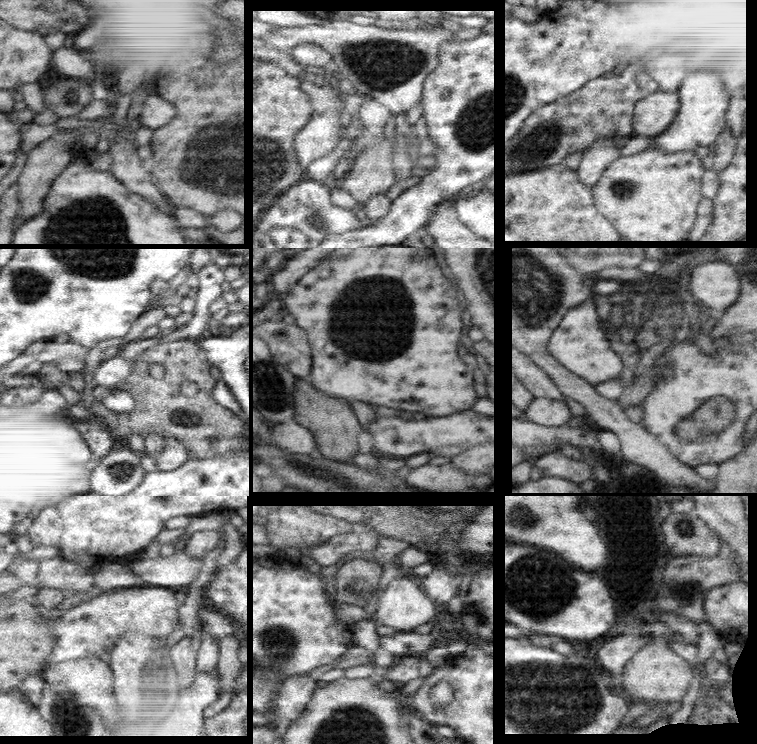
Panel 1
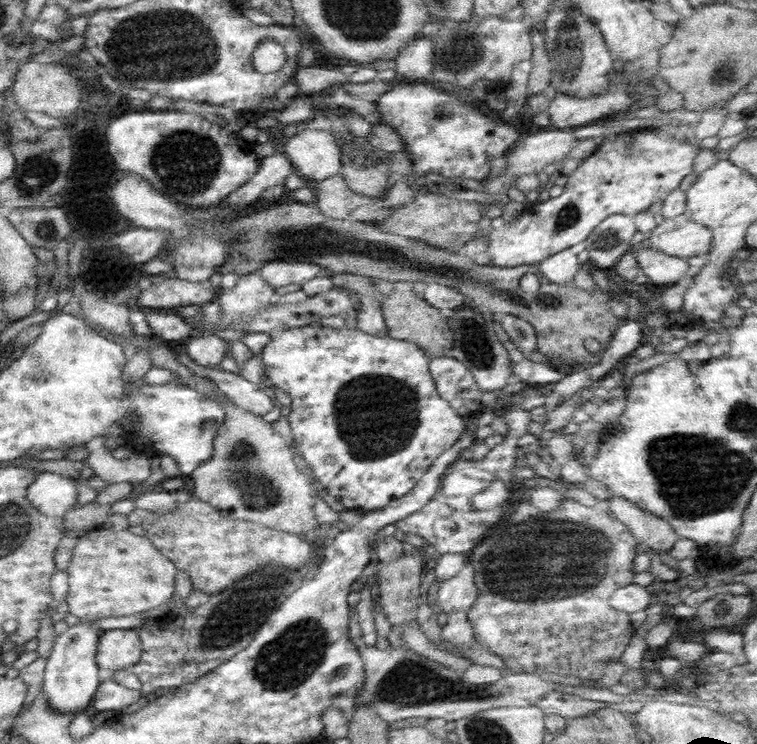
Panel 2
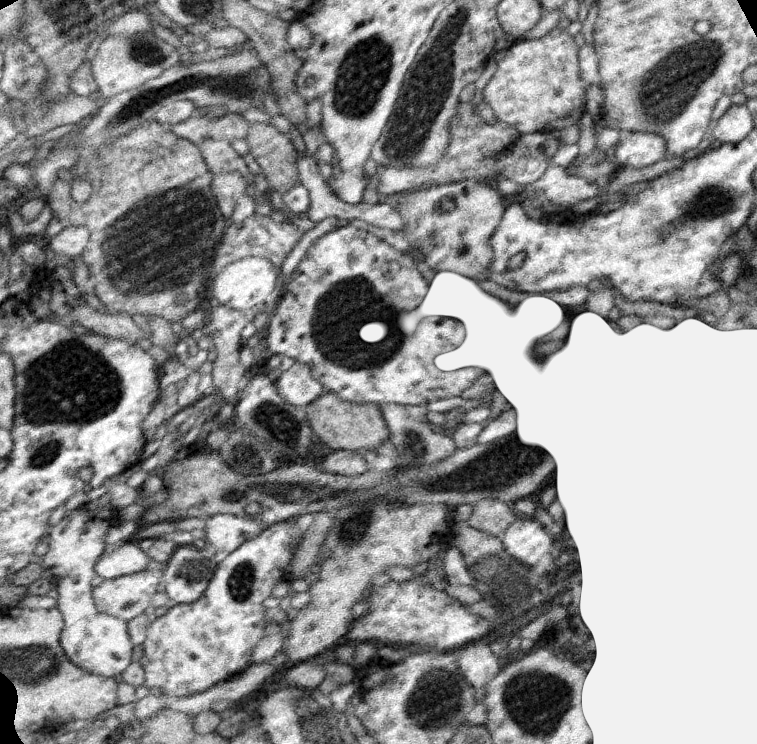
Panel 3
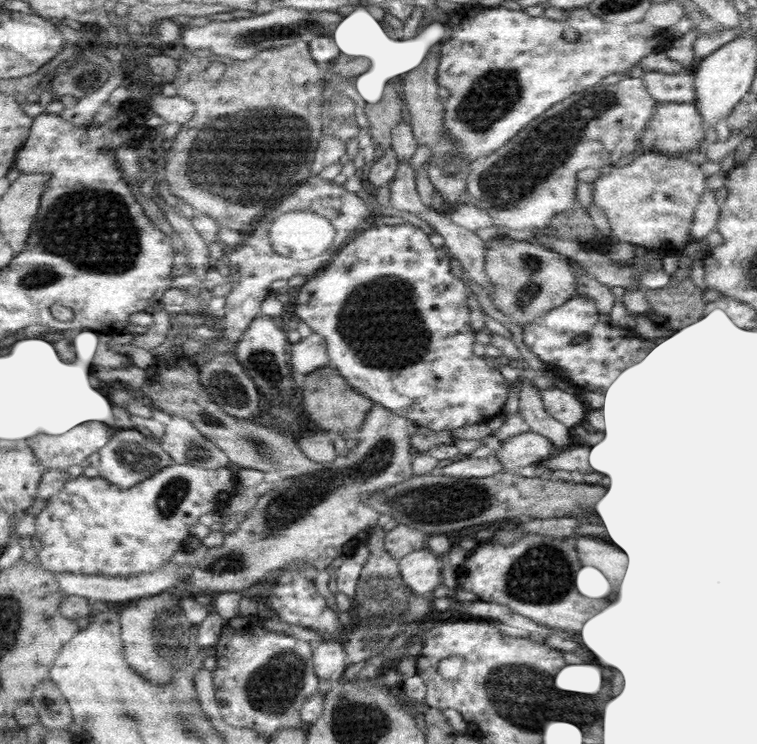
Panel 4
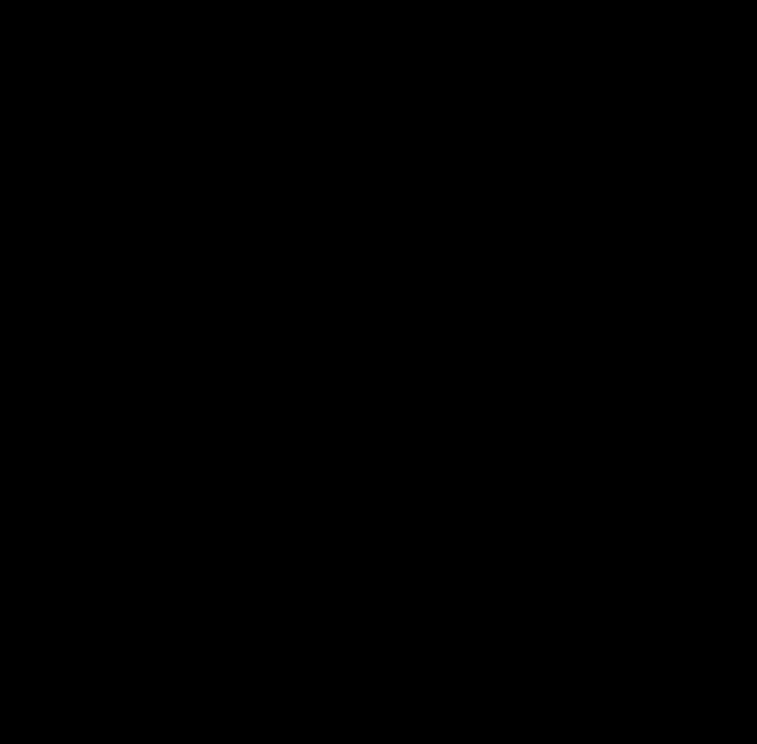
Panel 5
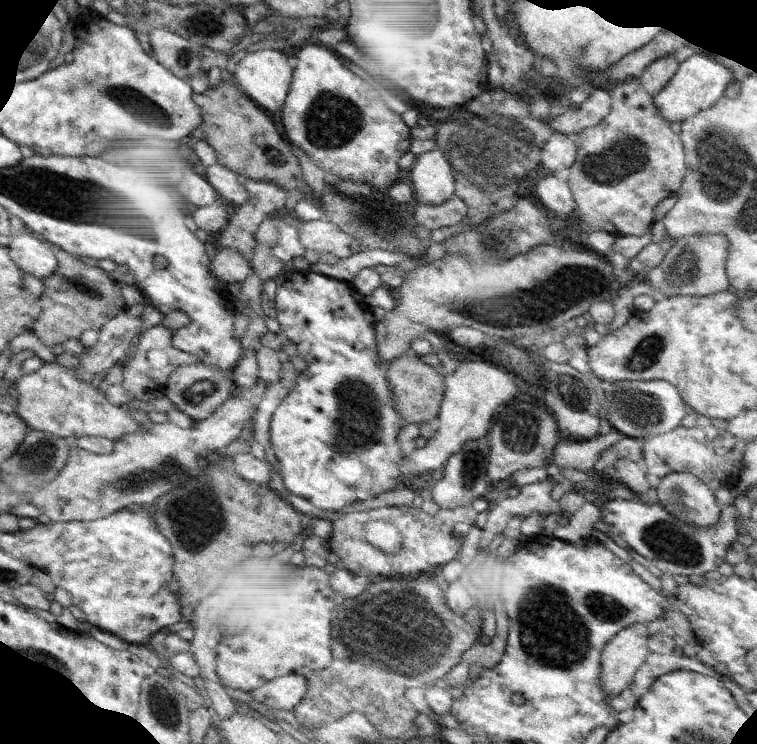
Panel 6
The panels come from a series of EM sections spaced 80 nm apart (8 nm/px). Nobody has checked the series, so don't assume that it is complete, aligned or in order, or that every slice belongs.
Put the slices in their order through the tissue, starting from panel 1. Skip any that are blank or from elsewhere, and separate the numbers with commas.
1, 2, 3, 4, 6

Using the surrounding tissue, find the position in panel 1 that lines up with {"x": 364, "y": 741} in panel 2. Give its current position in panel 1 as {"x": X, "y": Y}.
{"x": 431, "y": 19}

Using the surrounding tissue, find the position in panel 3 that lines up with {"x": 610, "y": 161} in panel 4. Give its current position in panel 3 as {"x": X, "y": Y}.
{"x": 484, "y": 69}

